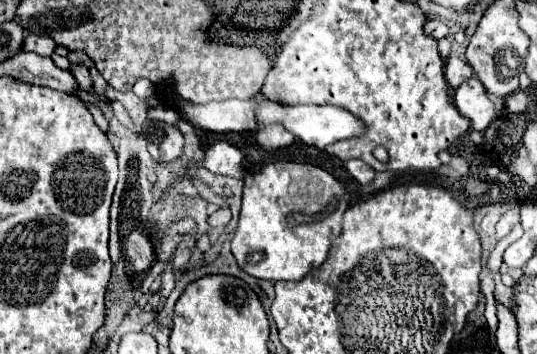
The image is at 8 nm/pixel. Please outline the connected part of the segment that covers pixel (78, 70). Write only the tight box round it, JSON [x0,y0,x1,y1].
[70,65,92,91]

